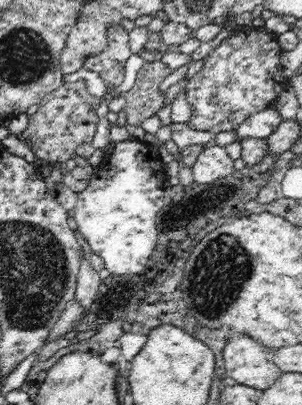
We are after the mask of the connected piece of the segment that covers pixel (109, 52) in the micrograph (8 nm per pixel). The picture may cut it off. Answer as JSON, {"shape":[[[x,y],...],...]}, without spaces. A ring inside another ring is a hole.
{"shape":[[[119,24],[107,25],[107,47],[98,54],[83,60],[83,69],[96,71],[109,90],[123,83],[125,62],[132,54],[128,31]]]}

